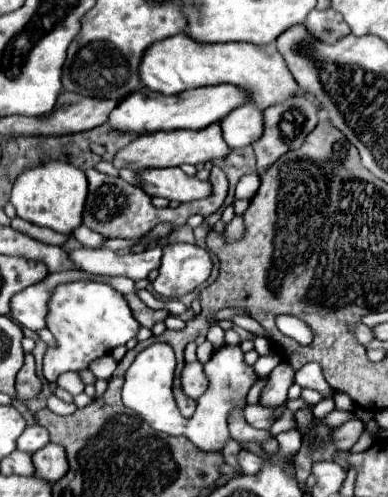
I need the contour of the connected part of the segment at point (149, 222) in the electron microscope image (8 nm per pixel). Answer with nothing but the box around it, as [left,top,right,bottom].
[83,167,227,239]

